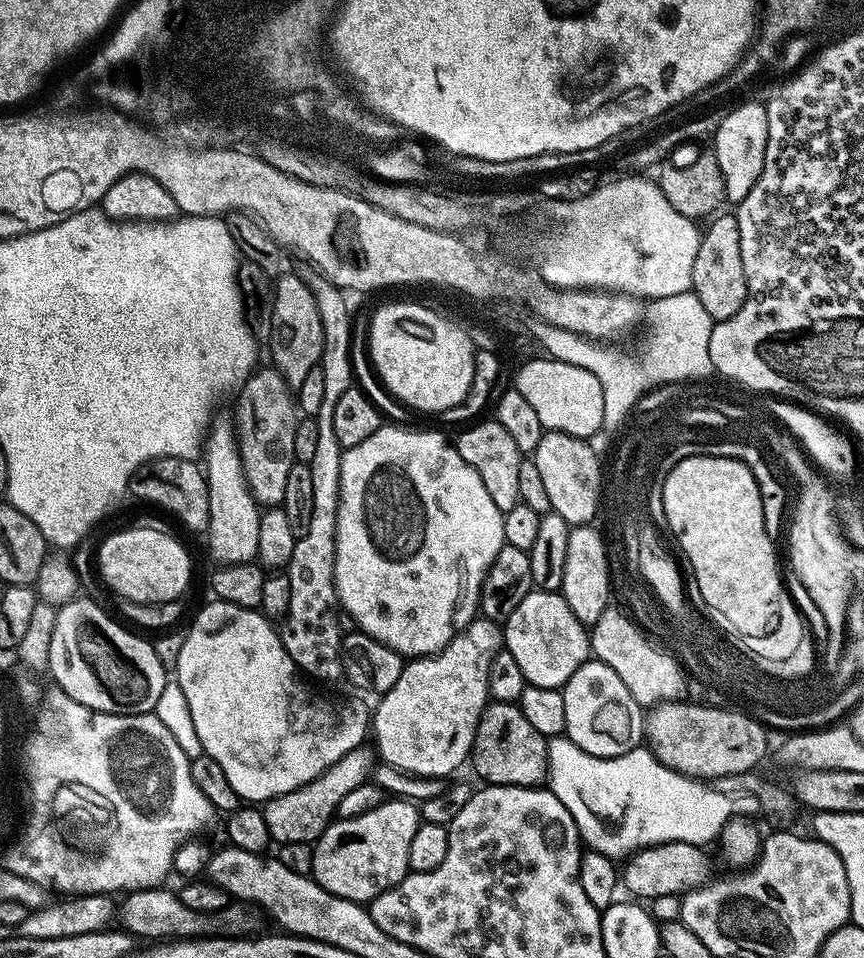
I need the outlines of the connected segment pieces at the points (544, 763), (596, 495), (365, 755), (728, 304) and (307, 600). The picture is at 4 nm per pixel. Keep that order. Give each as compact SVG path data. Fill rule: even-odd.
M489 703L480 716L474 734L470 768L484 779L485 785L535 788L548 779L548 740L522 714L519 703Z
M545 431L542 442L538 442L534 453L534 461L546 486L547 497L550 500L551 511L556 512L569 526L588 526L594 518L588 506L596 503L601 496L602 460L596 457L587 439L562 434L561 432ZM570 490L572 502L581 506L580 510L570 510Z
M371 747L355 748L306 786L298 786L298 790L290 790L290 794L282 794L278 798L267 801L262 811L273 841L281 845L290 842L312 844L319 840L321 834L327 830L328 825L336 816L338 802L342 802L342 798L346 798L350 790L369 783L373 763L374 752Z
M717 215L711 221L713 224L703 229L698 254L692 267L692 291L700 299L702 306L706 306L706 312L714 322L729 320L734 314L738 314L738 310L742 310L742 306L748 300L748 279L746 270L742 270L738 222L735 215L724 215Z
M320 280L318 282L315 283L313 292L315 294L315 301L320 304L320 317L324 320L324 352L320 355L319 367L324 369L326 383L322 394L322 410L318 410L318 414L314 418L316 425L318 426L318 442L314 446L314 458L308 464L310 478L314 485L314 506L312 507L312 517L310 518L308 533L297 539L293 550L293 556L290 558L286 567L286 574L290 578L290 606L286 613L286 619L283 621L285 624L282 626L279 625L278 628L280 640L286 646L286 654L290 654L290 658L294 661L297 668L300 669L301 673L303 673L305 677L311 678L313 681L336 680L345 675L344 662L342 659L342 631L340 632L340 620L336 617L336 608L338 612L338 597L336 594L336 523L338 522L338 506L340 505L340 479L342 478L342 458L344 457L344 449L340 447L338 438L334 435L334 405L337 404L338 398L342 398L342 394L346 394L346 390L353 387L354 384L354 380L352 380L352 316L348 313L348 304L345 301L347 295L341 289L336 287L335 284L325 280Z

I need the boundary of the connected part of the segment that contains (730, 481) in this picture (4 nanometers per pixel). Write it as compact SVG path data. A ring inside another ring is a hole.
M696 456L686 458L682 462L678 462L676 466L669 472L669 476L665 480L664 488L664 506L665 514L670 524L670 530L673 531L674 540L679 545L681 552L687 564L694 566L695 572L700 576L700 591L705 598L708 606L714 606L718 610L718 614L722 618L726 618L726 622L730 626L740 628L740 633L744 637L749 636L749 643L754 646L756 654L763 654L766 658L782 659L785 662L794 657L794 650L798 648L798 642L802 642L802 636L806 633L806 625L796 608L796 603L792 600L792 593L786 587L784 588L784 580L780 577L780 564L776 561L776 548L773 537L766 534L766 526L764 525L764 515L762 514L762 498L758 490L758 482L754 482L754 474L750 474L750 470L746 470L746 466L737 460L730 458L718 458L712 456Z

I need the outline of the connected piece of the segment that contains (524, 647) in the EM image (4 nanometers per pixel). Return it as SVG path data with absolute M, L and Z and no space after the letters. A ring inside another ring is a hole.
M534 590L526 594L502 627L504 648L514 654L528 684L563 689L574 670L590 659L589 629L570 610L560 592Z

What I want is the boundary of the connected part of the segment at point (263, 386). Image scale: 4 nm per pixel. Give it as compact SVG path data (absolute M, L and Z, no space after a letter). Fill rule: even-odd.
M275 366L267 367L257 367L239 389L240 401L236 404L234 427L240 442L240 457L244 463L244 473L248 475L248 482L252 485L252 492L257 501L264 506L280 506L283 505L286 494L286 478L290 478L292 465L297 463L294 454L294 434L298 423L298 409L293 389L284 379L283 373Z

